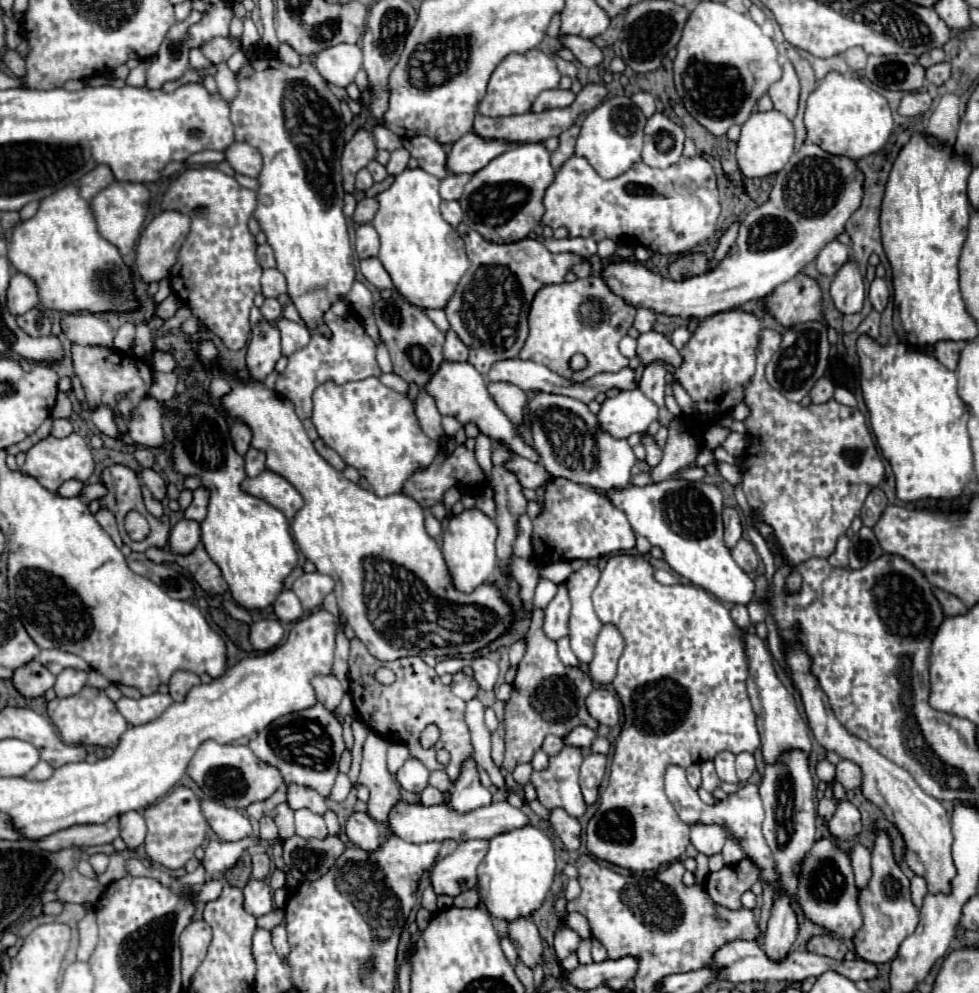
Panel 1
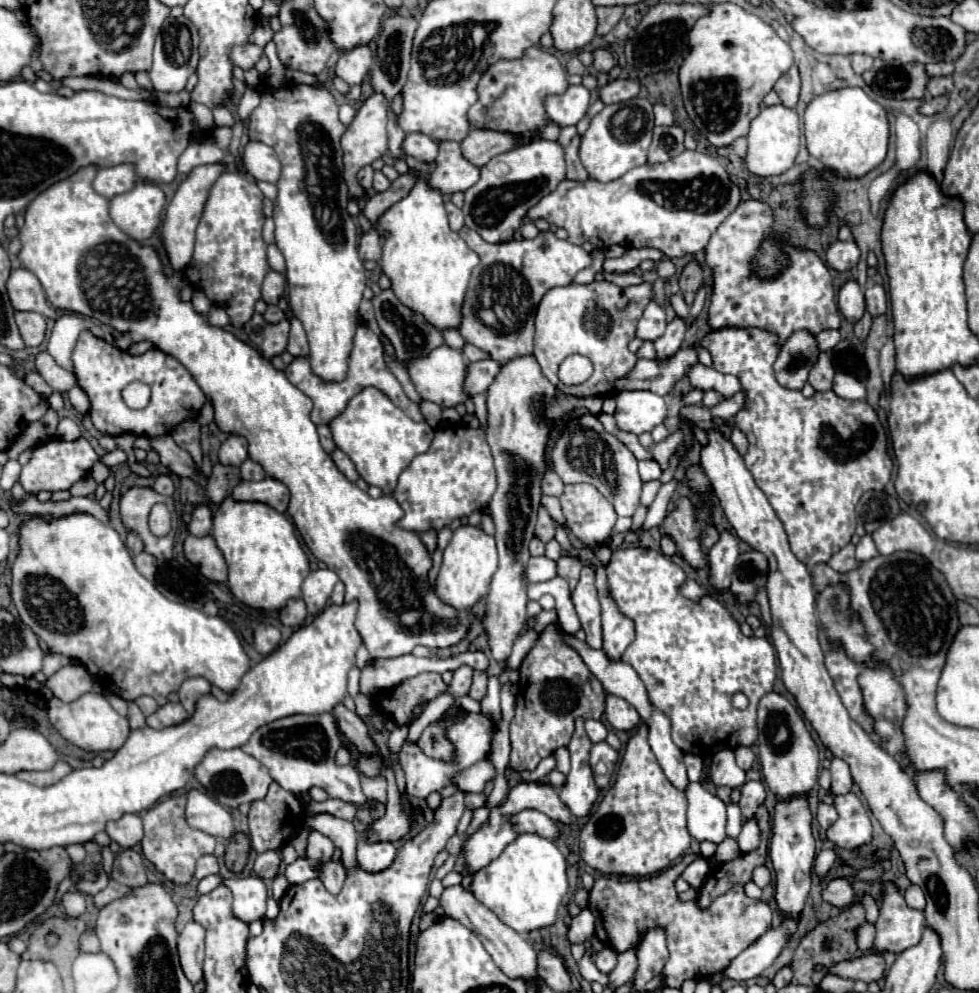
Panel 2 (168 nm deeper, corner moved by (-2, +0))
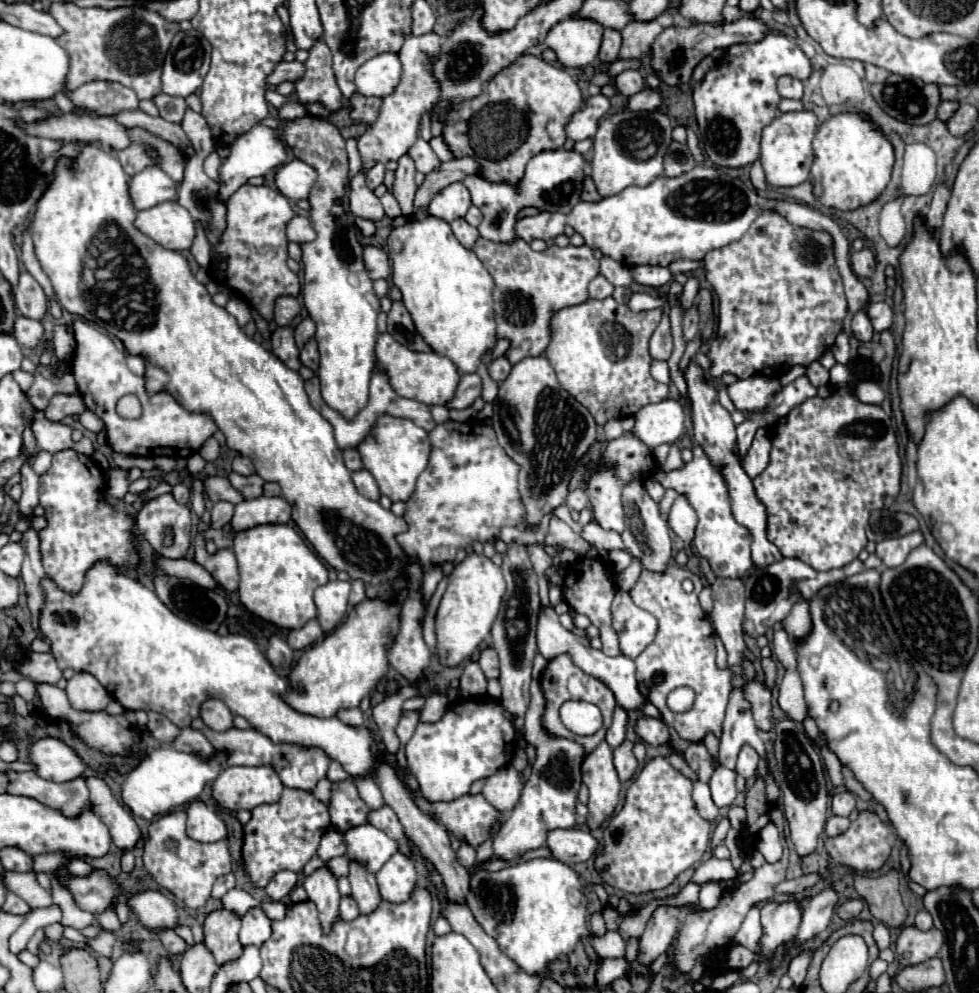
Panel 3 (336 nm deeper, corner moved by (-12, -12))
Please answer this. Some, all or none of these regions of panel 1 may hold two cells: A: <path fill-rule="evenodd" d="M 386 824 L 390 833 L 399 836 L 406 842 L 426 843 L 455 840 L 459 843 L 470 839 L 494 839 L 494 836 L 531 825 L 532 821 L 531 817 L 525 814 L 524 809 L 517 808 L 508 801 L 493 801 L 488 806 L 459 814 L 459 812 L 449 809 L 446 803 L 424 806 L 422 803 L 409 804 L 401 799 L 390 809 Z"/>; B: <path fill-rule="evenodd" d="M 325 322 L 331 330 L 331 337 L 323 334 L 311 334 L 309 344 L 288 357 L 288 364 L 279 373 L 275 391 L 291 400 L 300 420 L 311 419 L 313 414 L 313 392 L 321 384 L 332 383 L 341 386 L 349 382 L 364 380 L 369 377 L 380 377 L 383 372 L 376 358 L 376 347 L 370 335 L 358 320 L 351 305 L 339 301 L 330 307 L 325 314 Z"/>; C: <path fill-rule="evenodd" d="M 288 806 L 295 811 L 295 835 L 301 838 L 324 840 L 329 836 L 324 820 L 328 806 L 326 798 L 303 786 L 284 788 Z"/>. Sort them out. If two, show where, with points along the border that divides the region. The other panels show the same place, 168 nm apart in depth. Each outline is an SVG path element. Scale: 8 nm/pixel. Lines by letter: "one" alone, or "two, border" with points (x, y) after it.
A: one
B: one
C: two, border (295, 811), (306, 808), (322, 817)

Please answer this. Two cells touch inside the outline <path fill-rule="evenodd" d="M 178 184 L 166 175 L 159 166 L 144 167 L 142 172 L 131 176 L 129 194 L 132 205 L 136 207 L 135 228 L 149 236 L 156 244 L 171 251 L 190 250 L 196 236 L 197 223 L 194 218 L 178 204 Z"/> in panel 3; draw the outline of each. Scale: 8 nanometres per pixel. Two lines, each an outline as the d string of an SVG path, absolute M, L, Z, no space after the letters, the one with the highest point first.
M159 166L144 167L142 172L131 176L129 194L137 211L149 210L162 202L177 199L178 184Z
M177 200L137 211L134 225L156 244L171 251L190 250L197 229L190 212L180 206Z

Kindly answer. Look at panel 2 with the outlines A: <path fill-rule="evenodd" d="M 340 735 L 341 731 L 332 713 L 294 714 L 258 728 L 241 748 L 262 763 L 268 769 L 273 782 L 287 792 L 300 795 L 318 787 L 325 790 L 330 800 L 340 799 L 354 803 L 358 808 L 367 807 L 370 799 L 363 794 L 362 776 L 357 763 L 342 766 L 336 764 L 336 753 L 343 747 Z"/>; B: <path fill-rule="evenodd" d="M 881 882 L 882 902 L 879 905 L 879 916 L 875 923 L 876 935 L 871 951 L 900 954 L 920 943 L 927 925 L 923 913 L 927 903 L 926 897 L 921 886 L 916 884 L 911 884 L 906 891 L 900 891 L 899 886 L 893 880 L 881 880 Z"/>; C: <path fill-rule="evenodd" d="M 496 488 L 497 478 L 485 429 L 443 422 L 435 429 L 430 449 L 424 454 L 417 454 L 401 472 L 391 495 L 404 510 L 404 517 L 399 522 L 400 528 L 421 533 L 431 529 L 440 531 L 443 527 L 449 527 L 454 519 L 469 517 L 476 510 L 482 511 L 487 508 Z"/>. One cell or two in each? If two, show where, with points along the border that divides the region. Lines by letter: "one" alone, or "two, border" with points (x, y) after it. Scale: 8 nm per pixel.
A: one
B: two, border (903, 891), (902, 895), (905, 902), (910, 907), (922, 911)
C: one

